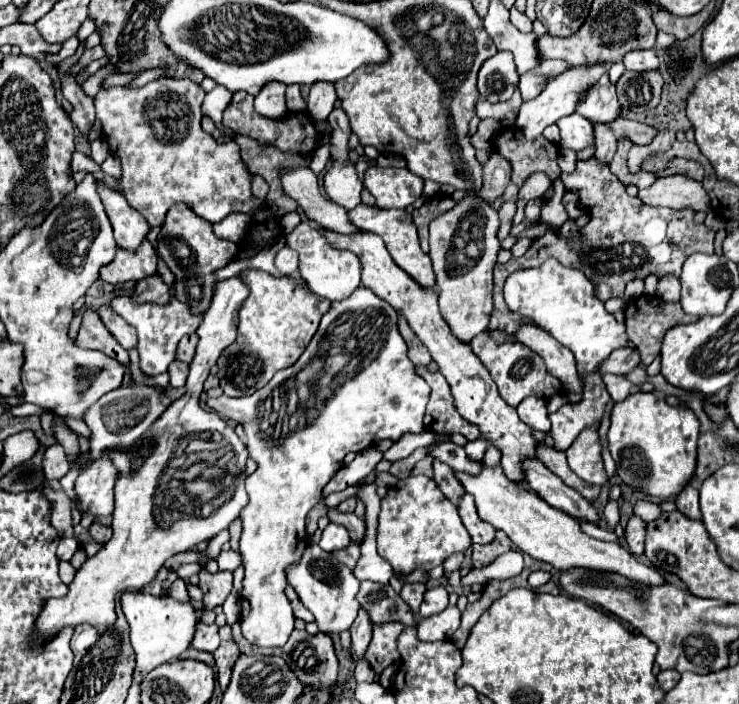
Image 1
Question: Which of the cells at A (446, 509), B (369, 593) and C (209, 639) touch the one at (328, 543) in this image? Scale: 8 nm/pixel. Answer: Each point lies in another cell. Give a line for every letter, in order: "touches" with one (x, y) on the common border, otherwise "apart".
A: apart
B: apart
C: apart

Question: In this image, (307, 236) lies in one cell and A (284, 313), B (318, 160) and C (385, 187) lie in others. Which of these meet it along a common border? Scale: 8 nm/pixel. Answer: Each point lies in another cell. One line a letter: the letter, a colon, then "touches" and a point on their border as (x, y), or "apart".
A: touches (316, 294)
B: apart
C: apart

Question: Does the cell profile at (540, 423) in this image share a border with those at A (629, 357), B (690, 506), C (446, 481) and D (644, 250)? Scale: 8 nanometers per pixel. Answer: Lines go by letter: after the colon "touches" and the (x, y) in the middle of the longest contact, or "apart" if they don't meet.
A: apart
B: apart
C: apart
D: apart

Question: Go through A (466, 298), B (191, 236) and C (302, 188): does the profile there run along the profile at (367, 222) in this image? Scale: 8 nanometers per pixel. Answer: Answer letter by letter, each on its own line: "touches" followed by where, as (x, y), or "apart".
A: touches (432, 269)
B: apart
C: touches (353, 223)

